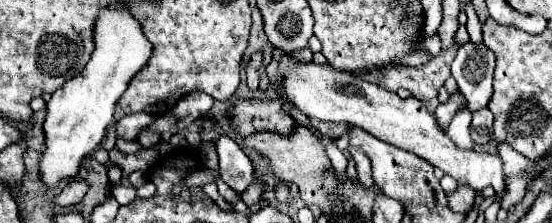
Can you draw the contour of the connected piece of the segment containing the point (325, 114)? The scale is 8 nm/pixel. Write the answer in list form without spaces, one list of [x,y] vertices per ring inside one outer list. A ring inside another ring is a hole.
[[[313,62],[285,74],[285,94],[287,100],[309,118],[323,122],[343,122],[347,126],[363,128],[387,144],[425,158],[433,166],[451,174],[459,184],[469,184],[477,192],[491,186],[501,196],[505,190],[501,158],[495,154],[479,154],[475,150],[459,150],[451,138],[439,130],[435,116],[429,114],[425,106],[413,96],[403,100],[395,92],[389,92],[377,84],[363,82],[361,78],[339,72],[327,64],[317,66]]]

